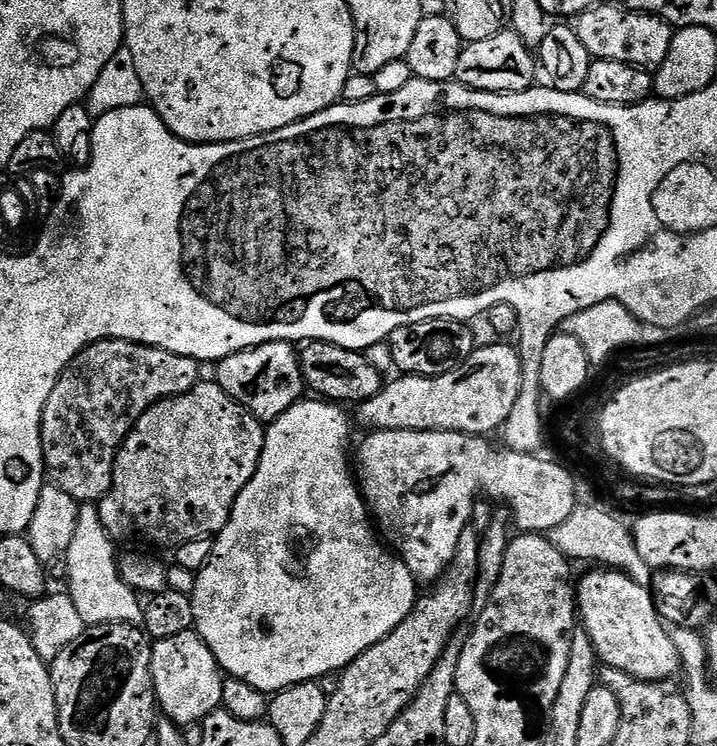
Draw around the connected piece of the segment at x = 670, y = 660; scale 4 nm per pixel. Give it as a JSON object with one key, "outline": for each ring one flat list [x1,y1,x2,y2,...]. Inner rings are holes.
{"outline":[[592,570,584,577,579,577,575,589,578,620,584,632,594,646,599,663,605,668,624,671,638,680,672,682,681,675,678,650,674,650,674,642,656,611,655,599,647,587,631,580,623,570]]}

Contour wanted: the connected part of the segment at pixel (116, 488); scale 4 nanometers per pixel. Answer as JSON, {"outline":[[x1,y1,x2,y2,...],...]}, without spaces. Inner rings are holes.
{"outline":[[201,382,191,388,186,394,181,396,171,396,168,400,158,402,138,422,132,427,132,433,122,442,122,446,116,455,114,462,114,478,112,479,112,488,98,501,102,526,108,531,108,535,116,538,120,536,129,536,132,540,149,540,152,544,157,544,160,548,174,550,178,545,186,542,194,542,194,538,212,538,217,532,220,532,226,526,230,514,234,510,234,502,238,494,242,494,244,487,254,478,258,470,260,455,264,449,264,434,266,428,256,417,251,416,242,405,234,398,230,398,220,389,220,385,215,382]]}

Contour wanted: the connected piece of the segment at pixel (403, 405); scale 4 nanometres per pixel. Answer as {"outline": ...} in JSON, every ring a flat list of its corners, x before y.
{"outline":[[496,342,477,347,466,358,462,366,441,376,397,375,397,380,389,379,384,387,374,394,374,398,364,400,355,409,355,419,364,424,373,424,373,429,381,432,464,432,468,436,487,437,488,432,503,429,510,409,518,402,518,390,522,390,522,362,519,351,508,342]]}

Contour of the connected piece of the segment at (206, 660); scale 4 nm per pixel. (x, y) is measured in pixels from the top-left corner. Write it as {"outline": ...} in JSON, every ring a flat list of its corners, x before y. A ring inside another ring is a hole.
{"outline":[[195,630,175,634,152,644,152,681,159,711,173,724,187,726,203,722,222,705,222,675,210,646]]}

